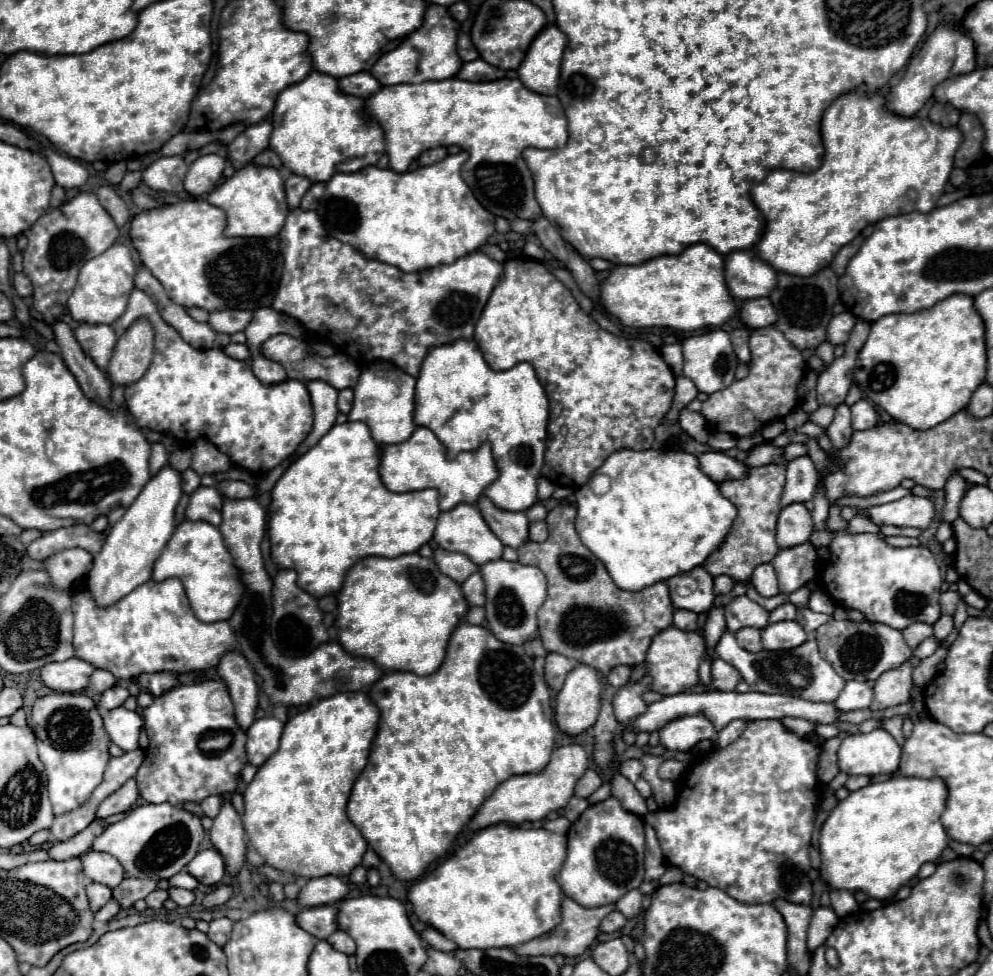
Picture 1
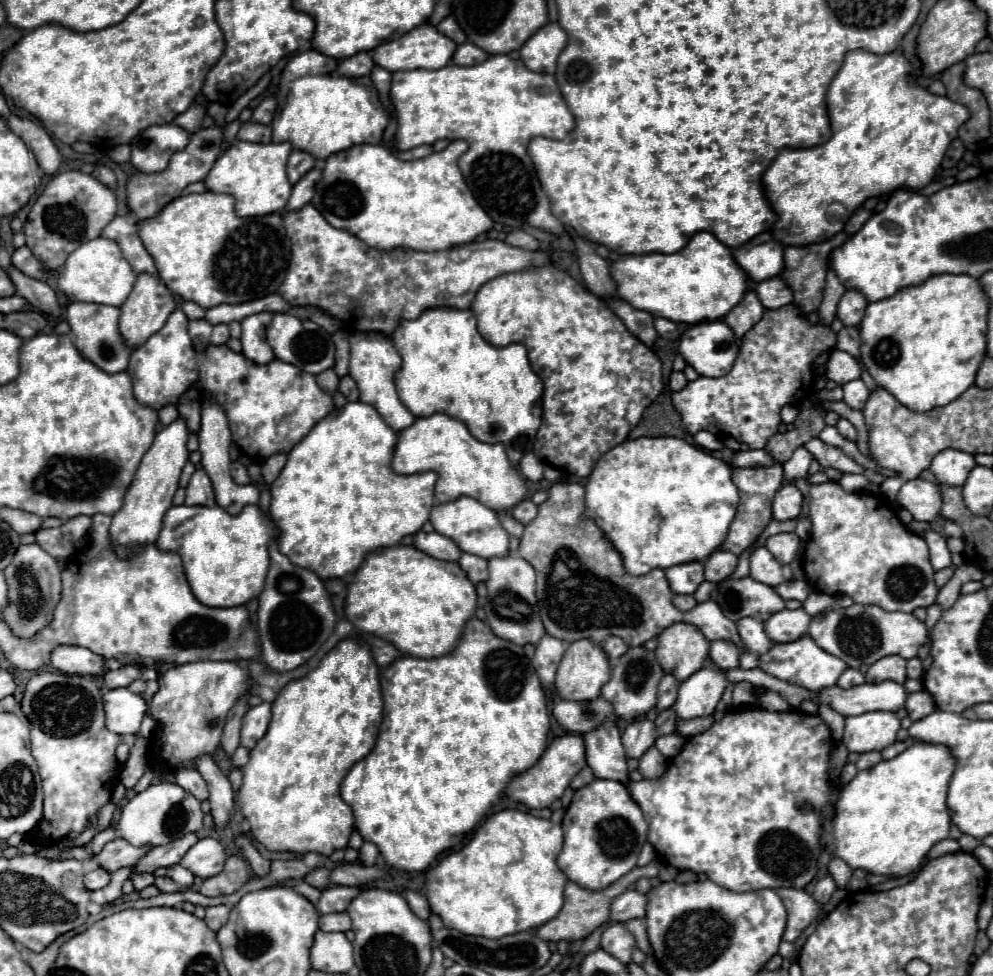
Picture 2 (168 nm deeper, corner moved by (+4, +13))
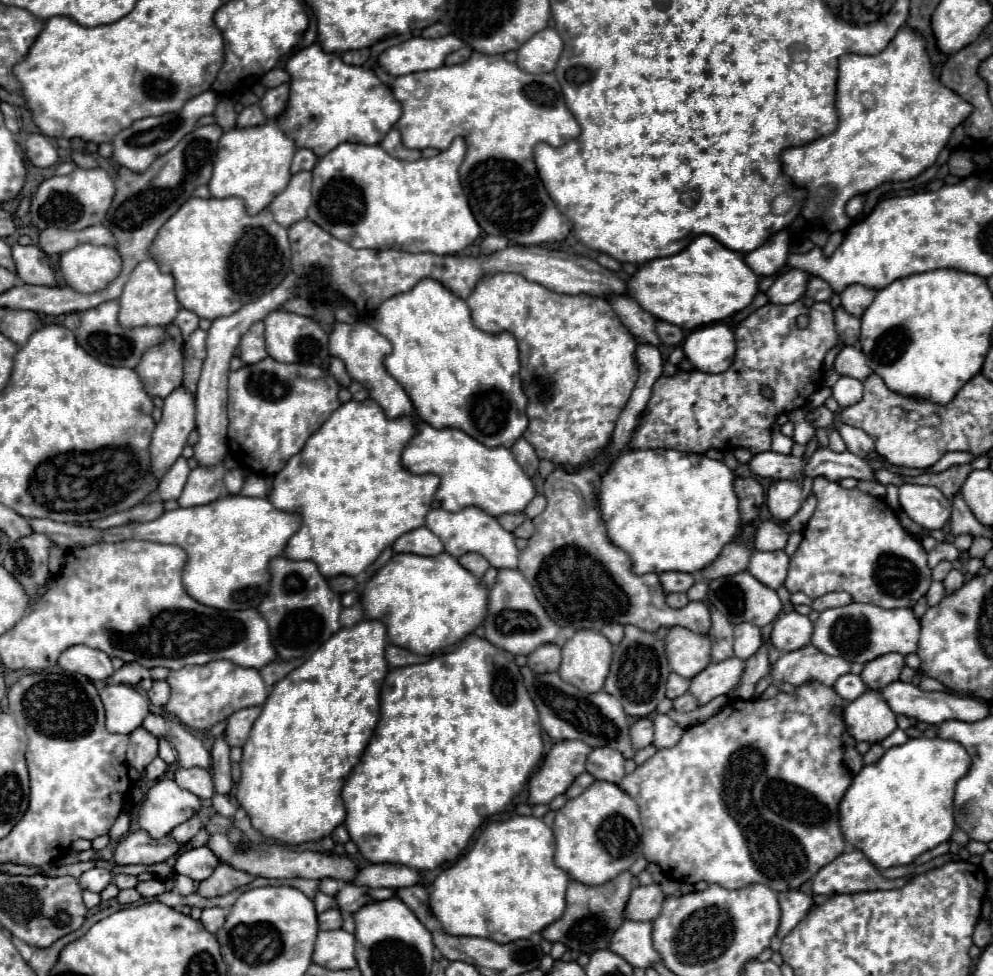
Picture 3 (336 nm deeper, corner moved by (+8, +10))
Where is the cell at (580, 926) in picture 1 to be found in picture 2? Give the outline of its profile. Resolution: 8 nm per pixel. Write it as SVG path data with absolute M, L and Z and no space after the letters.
M652 860L650 864L646 864L642 868L630 870L620 880L610 884L606 890L596 890L596 892L586 890L586 888L582 888L582 886L578 886L574 882L568 882L566 890L564 890L564 908L560 910L560 914L556 918L552 918L550 922L546 922L540 928L536 928L538 938L542 938L546 942L550 942L550 940L554 940L554 942L558 942L558 940L584 940L588 934L594 932L594 928L598 928L598 926L602 926L602 924L606 924L610 920L610 904L612 904L612 900L616 896L626 892L628 886L632 886L642 876L646 876L646 878L658 876L658 870L660 870L660 862Z

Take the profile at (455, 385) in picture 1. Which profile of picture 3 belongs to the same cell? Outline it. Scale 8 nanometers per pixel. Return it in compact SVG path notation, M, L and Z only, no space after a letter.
M422 279L412 291L408 293L400 293L400 295L394 295L390 299L386 299L374 313L372 317L368 317L368 323L378 331L382 333L390 343L392 343L392 353L384 359L384 365L388 369L388 373L406 389L418 417L422 421L426 421L428 425L432 427L456 427L456 429L462 429L466 435L474 437L476 441L484 443L486 447L506 447L506 449L512 449L512 445L522 437L522 433L526 431L528 427L528 417L526 417L526 405L528 405L528 399L522 391L522 383L520 383L520 351L518 351L518 343L514 337L510 337L510 333L498 333L498 335L490 335L490 333L484 333L480 329L476 329L472 325L472 319L470 319L470 311L468 311L468 305L464 299L452 295L444 285L440 285L438 281L434 279Z

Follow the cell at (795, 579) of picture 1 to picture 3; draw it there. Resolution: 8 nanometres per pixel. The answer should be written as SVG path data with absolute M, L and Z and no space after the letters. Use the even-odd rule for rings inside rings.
M760 521L756 531L756 549L758 551L782 551L788 541L788 533L780 523ZM780 525L780 527L778 527Z

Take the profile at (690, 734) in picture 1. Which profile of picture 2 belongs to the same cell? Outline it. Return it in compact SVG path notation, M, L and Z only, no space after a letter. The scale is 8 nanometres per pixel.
M702 668L680 684L674 710L678 718L696 718L710 716L728 686L726 670Z

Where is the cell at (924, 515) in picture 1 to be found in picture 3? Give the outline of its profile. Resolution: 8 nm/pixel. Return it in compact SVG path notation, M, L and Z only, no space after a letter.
M904 483L898 489L900 505L912 521L926 529L942 529L948 523L952 505L938 489L910 483Z

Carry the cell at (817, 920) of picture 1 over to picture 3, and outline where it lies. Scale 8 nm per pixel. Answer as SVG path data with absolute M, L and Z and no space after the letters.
M856 849L842 853L830 865L822 867L814 881L814 895L828 893L858 893L858 891L874 891L874 889L898 889L908 879L888 881L880 875L880 871Z

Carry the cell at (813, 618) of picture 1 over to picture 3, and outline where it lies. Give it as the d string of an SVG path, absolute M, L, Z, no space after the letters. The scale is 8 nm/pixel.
M826 593L818 599L814 599L810 607L820 613L820 611L826 611L826 609L832 609L832 607L844 607L848 603L852 603L852 597L848 593Z

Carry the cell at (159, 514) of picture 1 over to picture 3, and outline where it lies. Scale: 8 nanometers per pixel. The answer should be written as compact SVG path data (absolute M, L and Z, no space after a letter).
M178 387L164 399L162 419L150 441L150 473L160 481L182 455L186 439L194 429L194 395Z

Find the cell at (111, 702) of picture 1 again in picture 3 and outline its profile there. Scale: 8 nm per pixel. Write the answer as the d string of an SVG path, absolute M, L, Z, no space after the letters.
M124 663L114 675L114 683L124 683L124 685L138 685L144 677L148 677L148 669L138 665L138 663Z

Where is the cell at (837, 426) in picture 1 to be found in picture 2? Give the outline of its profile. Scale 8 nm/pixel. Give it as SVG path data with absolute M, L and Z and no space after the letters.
M840 418L838 420L838 424L836 424L836 428L838 428L838 432L846 438L846 440L852 440L852 442L856 442L856 428L848 422L848 420L844 420L844 418Z

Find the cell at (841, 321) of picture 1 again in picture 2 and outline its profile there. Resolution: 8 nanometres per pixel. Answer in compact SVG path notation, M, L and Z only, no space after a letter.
M846 290L846 294L838 302L838 318L842 320L844 326L858 326L868 302L862 292L858 290Z

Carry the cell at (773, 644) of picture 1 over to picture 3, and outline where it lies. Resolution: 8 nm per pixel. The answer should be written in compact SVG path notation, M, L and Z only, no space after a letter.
M796 611L782 613L774 621L772 633L770 633L772 645L776 649L784 651L784 653L808 645L810 637L812 637L812 623L810 623L810 619L806 615L796 613Z

